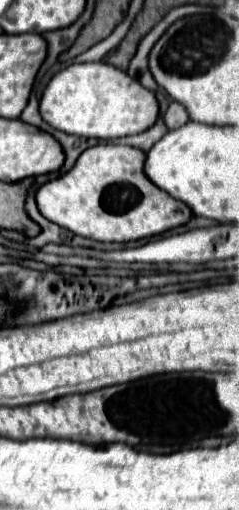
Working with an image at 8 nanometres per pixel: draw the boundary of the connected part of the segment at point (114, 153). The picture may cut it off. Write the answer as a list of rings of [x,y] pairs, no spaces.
[[[101,143],[89,147],[69,173],[45,183],[37,191],[39,211],[75,235],[95,241],[127,243],[185,225],[193,211],[149,181],[143,171],[145,157],[145,151],[129,145]]]

